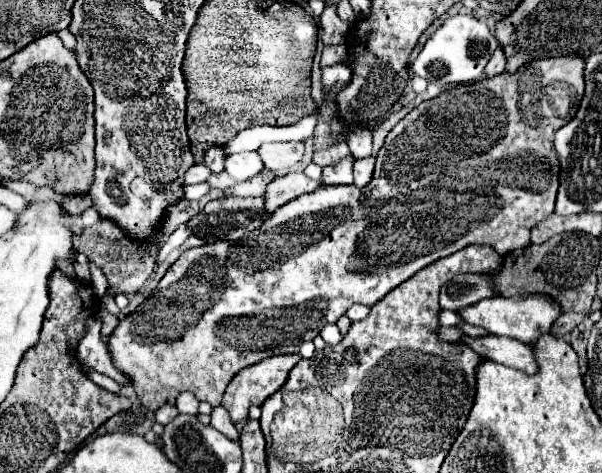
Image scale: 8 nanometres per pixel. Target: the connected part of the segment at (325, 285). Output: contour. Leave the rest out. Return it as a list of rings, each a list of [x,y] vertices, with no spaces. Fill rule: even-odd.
[[[562,57],[562,59],[546,59],[546,61],[540,59],[534,63],[526,63],[526,67],[522,67],[522,71],[516,71],[514,75],[502,73],[490,79],[486,77],[478,83],[454,87],[438,95],[436,99],[420,103],[388,133],[382,149],[378,151],[372,181],[366,187],[358,189],[354,185],[336,185],[336,187],[322,185],[318,187],[318,191],[312,191],[310,195],[300,195],[298,199],[286,203],[286,207],[280,207],[278,211],[274,211],[274,215],[270,215],[270,219],[262,223],[256,231],[250,231],[250,235],[244,235],[238,241],[218,241],[212,245],[184,251],[178,257],[178,261],[166,271],[166,275],[160,279],[158,287],[148,295],[148,299],[142,305],[138,305],[136,311],[132,311],[126,319],[118,321],[116,329],[108,339],[108,349],[112,353],[114,367],[124,375],[128,375],[140,403],[148,411],[160,409],[170,397],[176,399],[184,391],[192,393],[198,401],[206,401],[212,407],[218,407],[226,391],[226,385],[232,381],[232,377],[238,371],[274,355],[298,353],[302,341],[312,341],[324,329],[324,325],[336,323],[338,317],[346,313],[350,305],[362,303],[372,307],[386,293],[390,293],[394,287],[410,279],[416,271],[424,269],[426,265],[442,257],[448,257],[470,243],[490,245],[500,255],[504,255],[506,251],[514,251],[530,245],[532,227],[554,213],[554,201],[558,191],[558,157],[554,151],[554,133],[574,117],[574,111],[578,109],[582,95],[584,95],[584,59]],[[518,183],[532,183],[532,189],[518,187]]]

